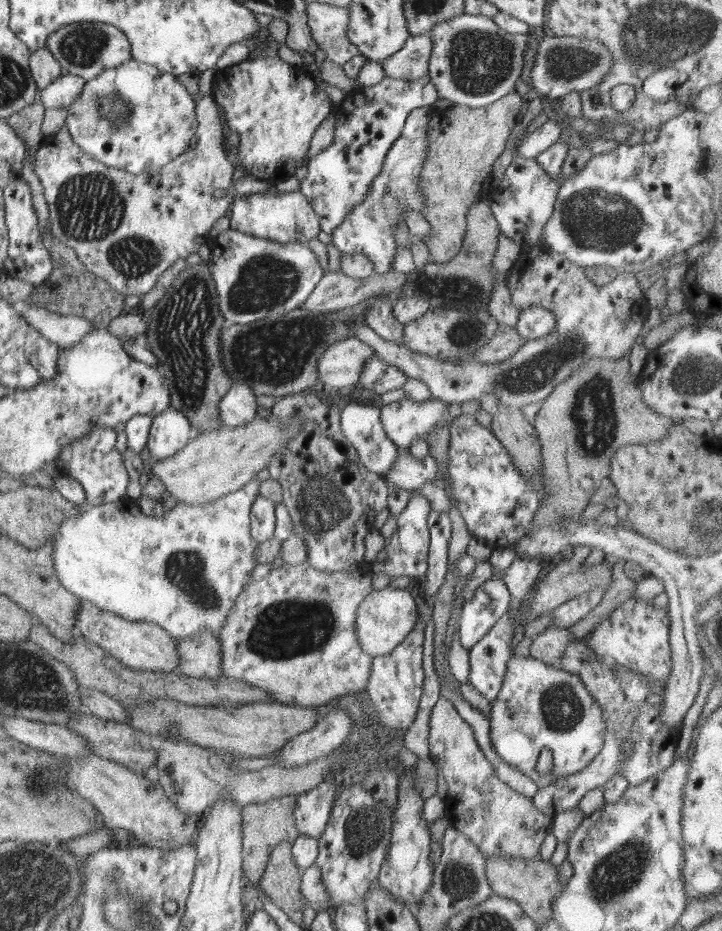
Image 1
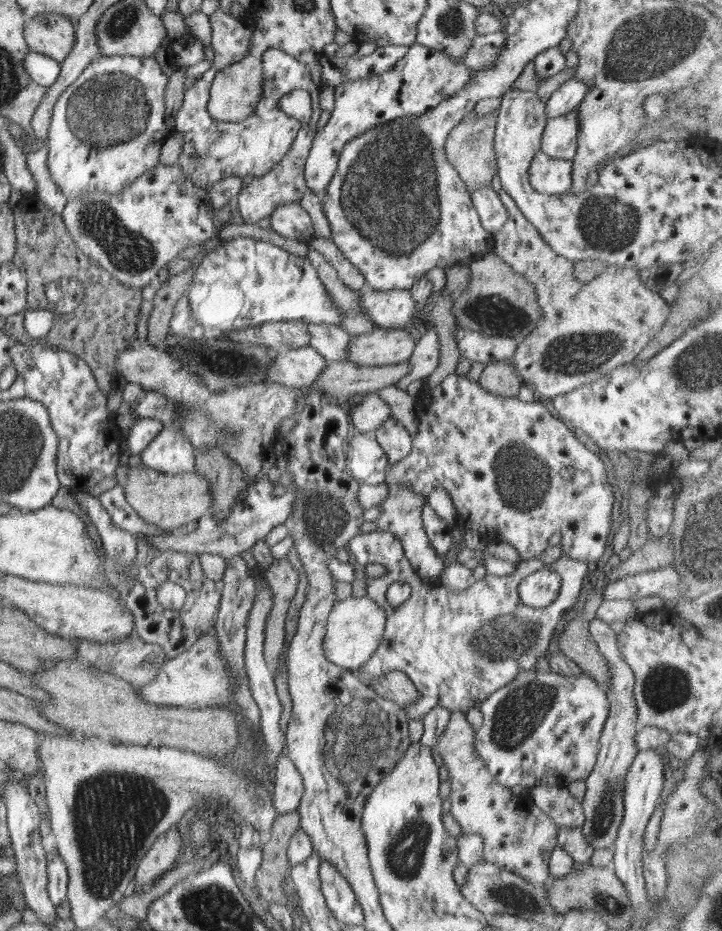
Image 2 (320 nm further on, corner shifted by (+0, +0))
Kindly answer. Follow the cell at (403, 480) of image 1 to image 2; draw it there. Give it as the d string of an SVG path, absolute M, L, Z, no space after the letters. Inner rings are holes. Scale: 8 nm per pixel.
M454 372L434 388L430 388L427 383L419 392L419 395L416 396L414 412L416 418L418 418L418 431L414 436L411 436L411 451L400 462L390 464L385 475L386 485L408 484L407 487L410 487L415 493L421 494L424 498L431 493L434 487L444 487L452 497L452 502L458 513L456 525L464 530L476 531L482 541L507 541L518 550L521 561L541 560L544 550L549 547L549 538L554 534L562 536L560 545L562 545L564 557L585 561L586 563L598 561L602 557L606 542L608 542L608 536L610 536L612 508L614 508L615 501L618 499L618 492L606 481L606 476L610 472L609 465L600 456L598 450L594 449L577 430L554 413L549 404L538 398L533 402L524 402L518 397L506 398L502 395L492 394L484 390L477 382L471 381L468 375Z

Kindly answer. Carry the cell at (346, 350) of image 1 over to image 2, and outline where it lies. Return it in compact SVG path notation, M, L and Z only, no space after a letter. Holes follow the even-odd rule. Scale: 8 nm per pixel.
M309 344L299 349L278 352L266 370L267 380L303 392L314 384L328 361Z

